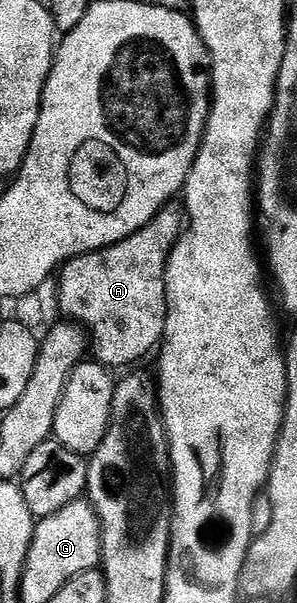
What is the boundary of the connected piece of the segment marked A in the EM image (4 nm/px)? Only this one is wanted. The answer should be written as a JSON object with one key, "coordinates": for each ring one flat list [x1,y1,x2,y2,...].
{"coordinates":[[169,203,157,216,151,220,145,227,141,227,133,235,129,235,125,239,121,239,117,243,113,243,104,249,98,249,92,253,86,253,80,257,74,257,72,261,66,262,58,270,57,282,59,281,59,305,57,301,57,309,60,309,64,318,70,319,77,325,84,326,89,334,89,345,93,350,94,360,100,365,106,365,112,370,119,371,122,365,131,365,134,361,139,361,142,357,147,357,151,352,154,354,160,348,163,335,167,331,167,260,171,258,173,247,179,241,180,235,187,224,187,214,184,206,179,203]]}

